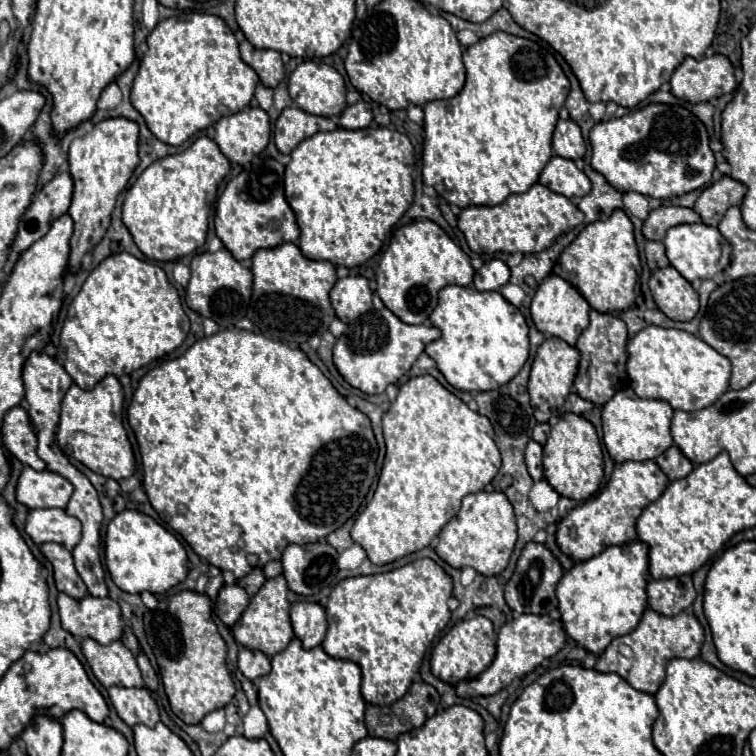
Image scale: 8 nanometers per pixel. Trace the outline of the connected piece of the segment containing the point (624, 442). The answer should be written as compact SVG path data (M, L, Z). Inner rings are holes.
M631 387L617 391L603 405L603 441L615 463L625 461L647 461L657 459L667 447L673 445L671 437L671 417L673 409L661 399L641 399Z

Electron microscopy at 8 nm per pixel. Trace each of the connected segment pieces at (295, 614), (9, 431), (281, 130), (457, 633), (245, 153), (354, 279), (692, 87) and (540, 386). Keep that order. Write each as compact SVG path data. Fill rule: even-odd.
M299 601L291 605L291 623L295 635L301 639L305 649L321 645L327 633L325 609L319 603Z
M13 407L5 415L3 423L3 443L9 449L11 455L15 455L21 463L45 471L45 461L37 455L37 435L33 429L33 423L29 419L29 413L23 407Z
M287 107L279 115L275 123L275 145L281 153L291 153L303 139L319 133L319 131L333 131L337 123L329 117L311 115L299 107Z
M475 615L469 619L461 619L435 645L431 653L431 671L435 677L439 677L449 685L457 685L463 679L473 679L491 665L495 657L495 647L497 647L497 635L493 623L487 617Z
M245 107L215 123L215 143L221 153L239 165L259 155L271 137L269 115L261 107Z
M349 275L337 279L329 297L337 317L345 323L357 319L359 315L367 313L373 307L371 303L373 291L369 287L369 281L363 275Z
M711 55L711 57L703 57L703 59L687 57L671 75L671 93L675 97L687 99L691 103L711 101L715 97L731 93L735 87L737 87L737 81L733 75L733 65L725 55Z
M549 337L541 343L541 347L535 353L535 359L531 365L531 377L527 385L527 391L531 395L531 405L535 411L535 419L539 423L547 423L563 407L567 395L571 393L577 367L579 367L577 347L571 347L569 343L565 343L559 337Z

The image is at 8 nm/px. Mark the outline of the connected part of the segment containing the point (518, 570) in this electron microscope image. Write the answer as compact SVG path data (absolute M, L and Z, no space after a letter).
M529 541L523 547L521 555L519 555L513 577L505 585L505 601L507 601L507 605L513 609L515 615L521 615L521 613L537 613L537 615L551 613L557 607L555 587L557 587L561 575L563 575L563 567L557 561L557 557L545 545Z

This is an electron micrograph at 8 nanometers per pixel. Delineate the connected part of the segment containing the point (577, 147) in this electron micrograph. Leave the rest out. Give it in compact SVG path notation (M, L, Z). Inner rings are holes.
M559 119L553 135L553 151L565 159L581 159L585 155L585 141L575 121Z

